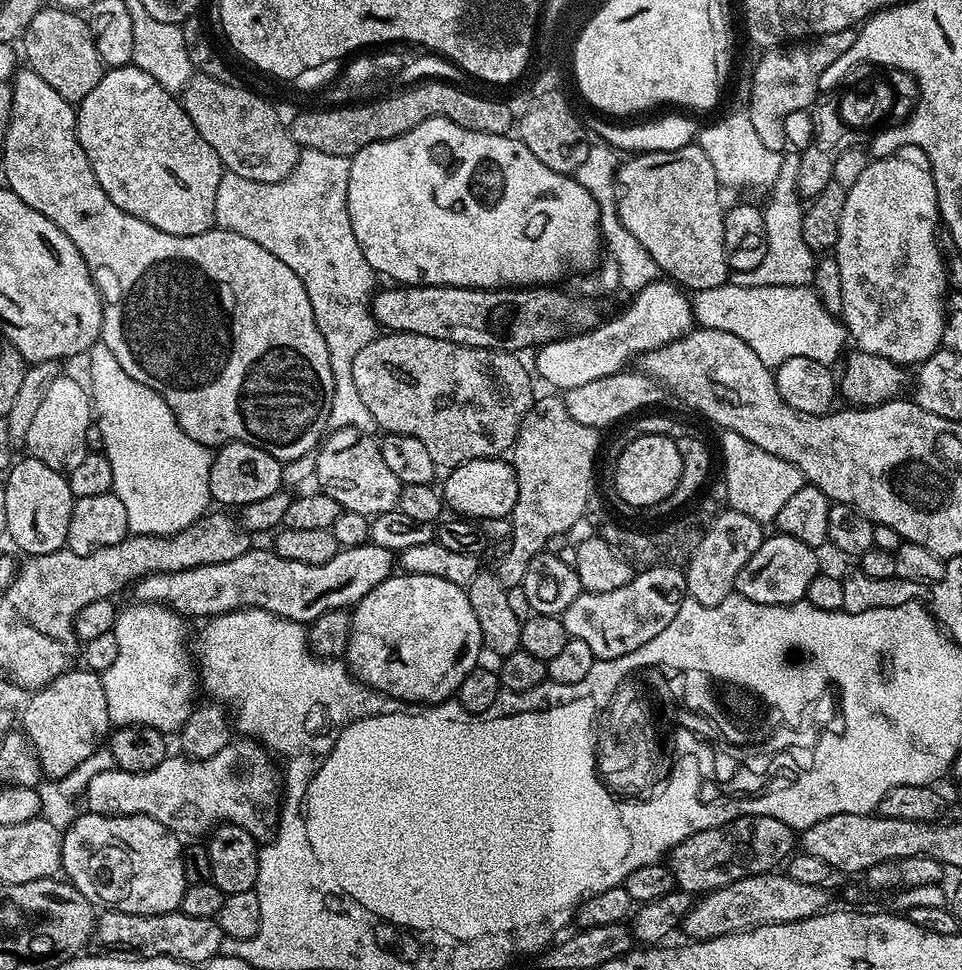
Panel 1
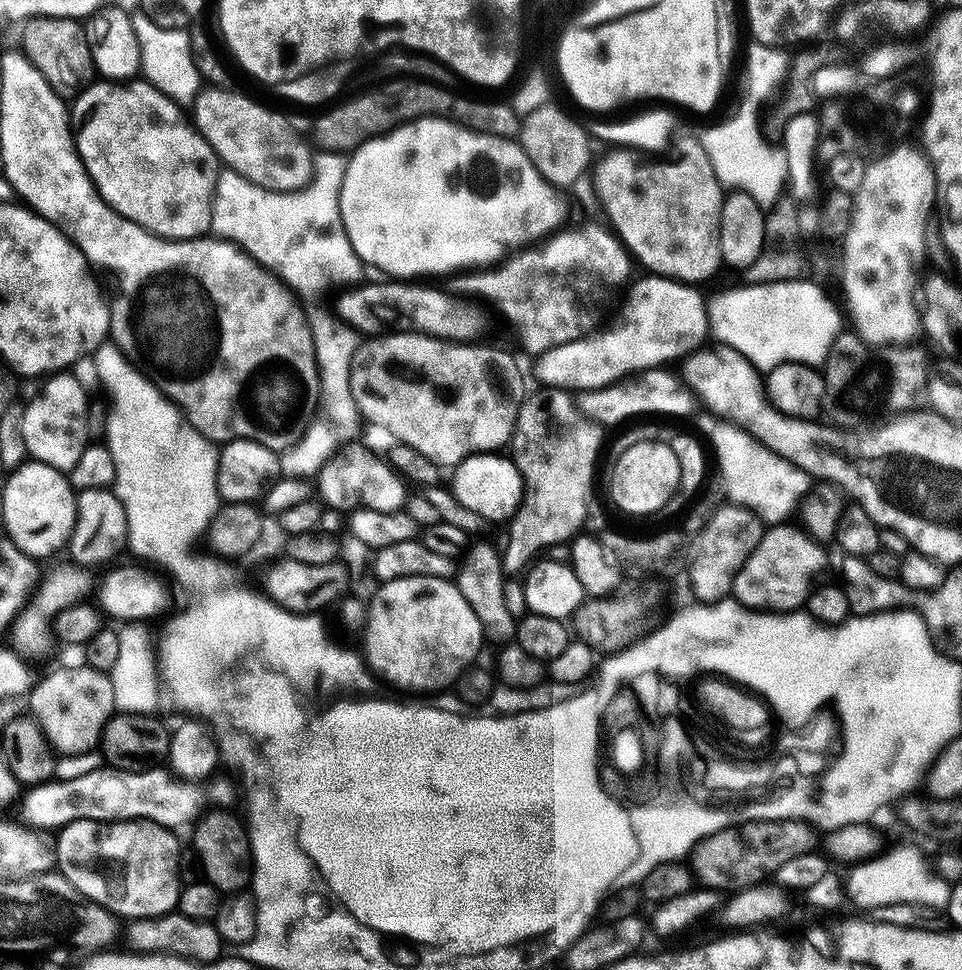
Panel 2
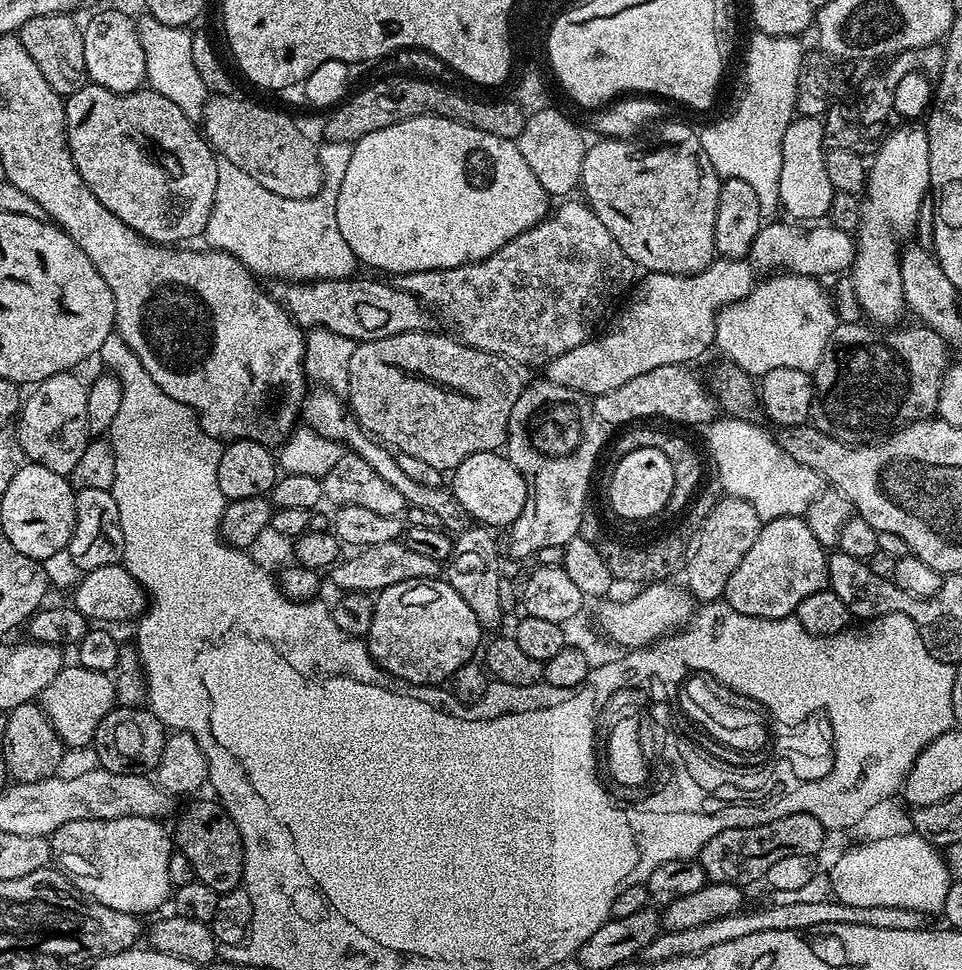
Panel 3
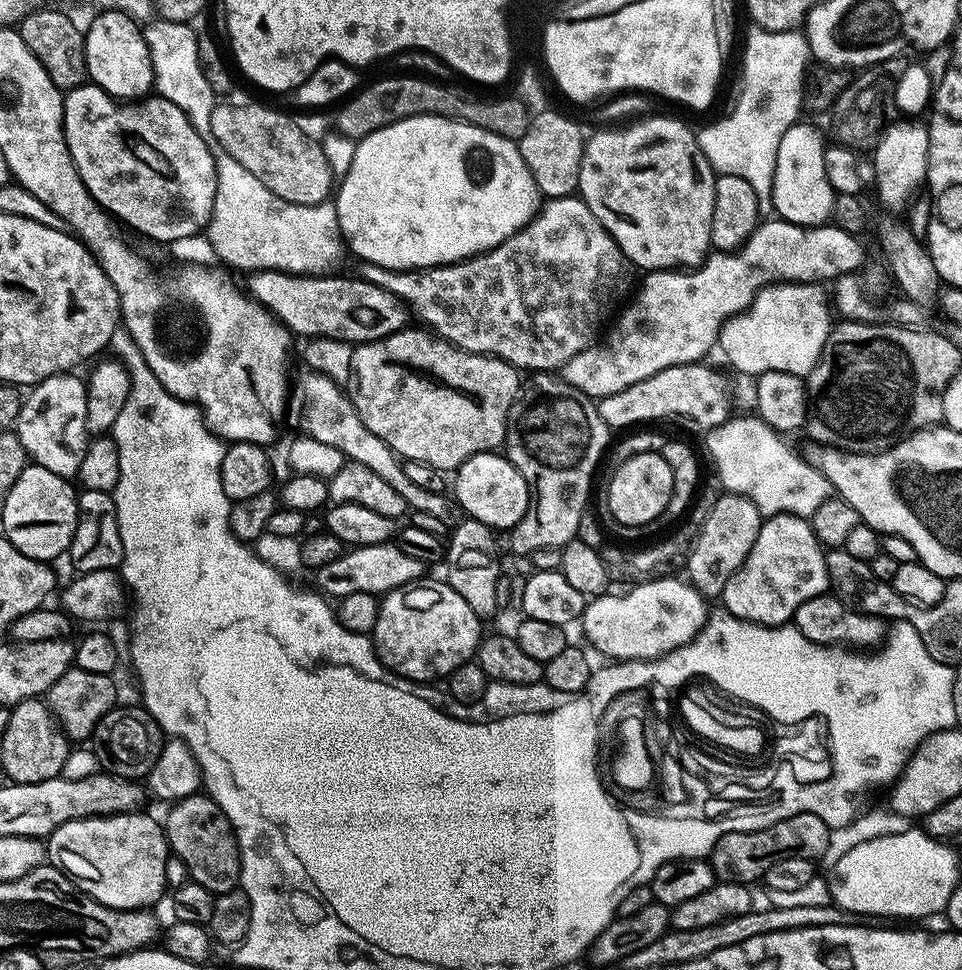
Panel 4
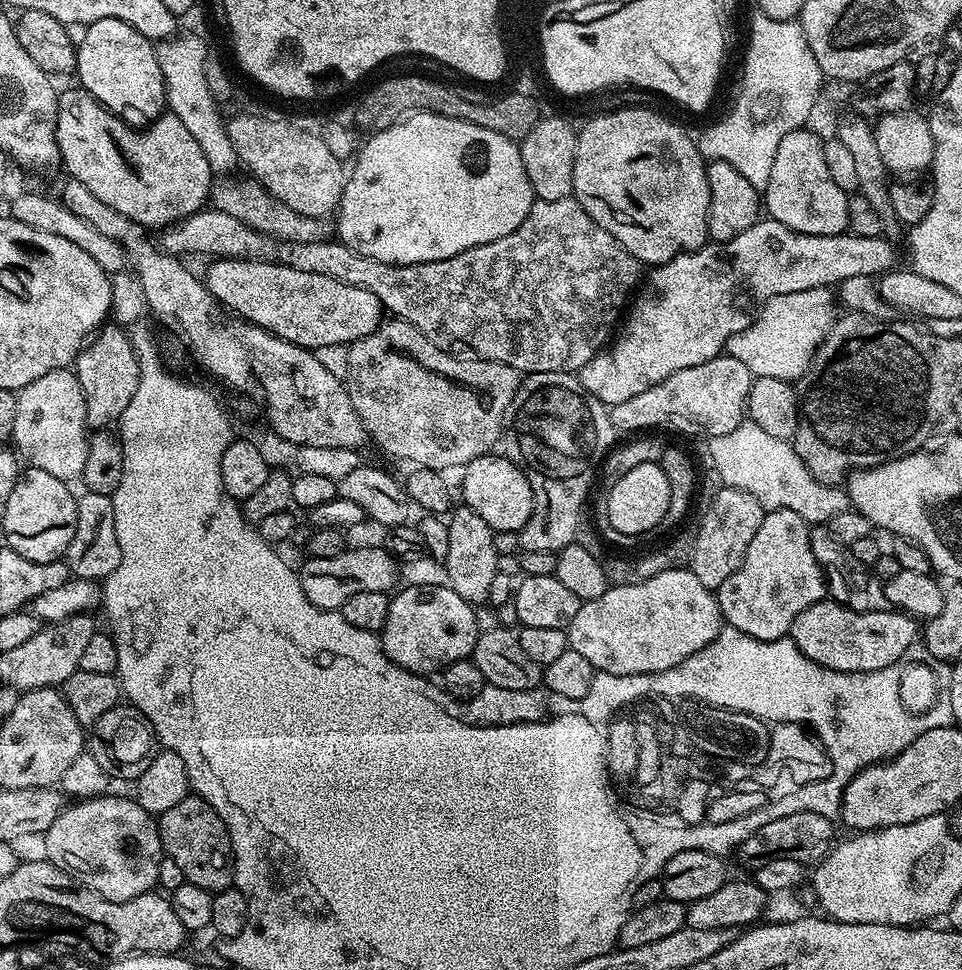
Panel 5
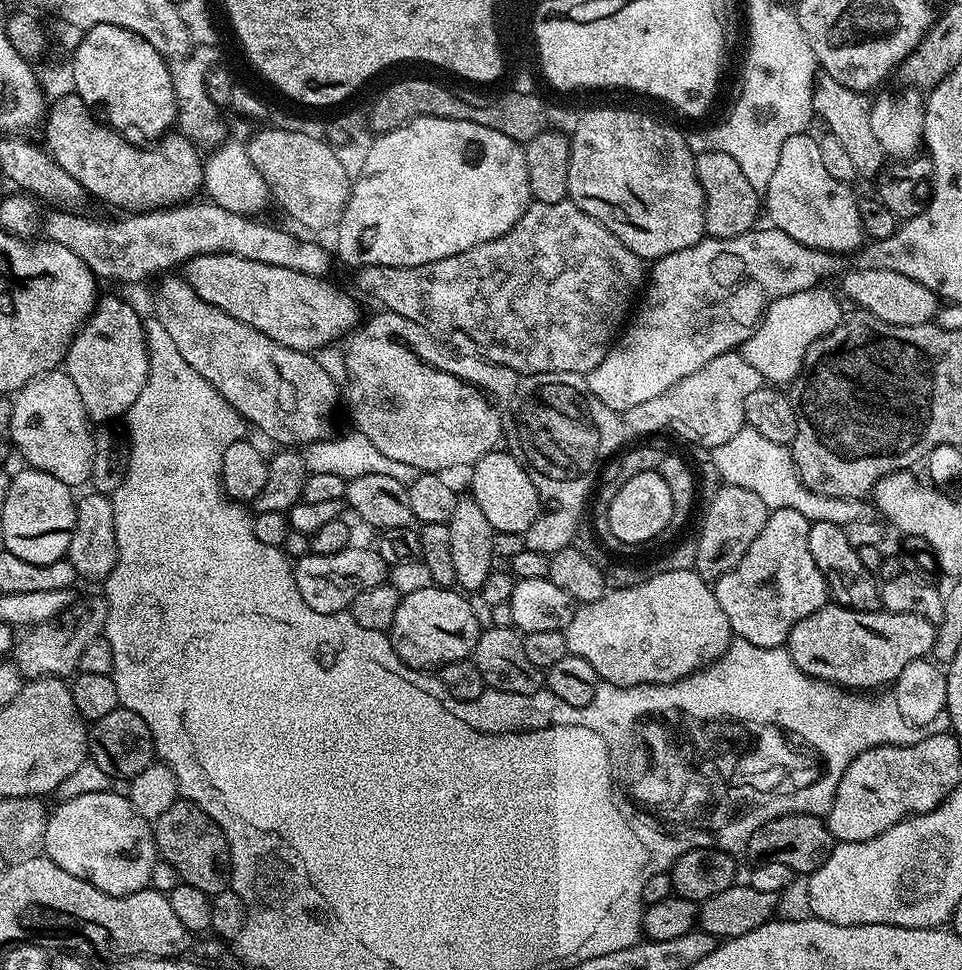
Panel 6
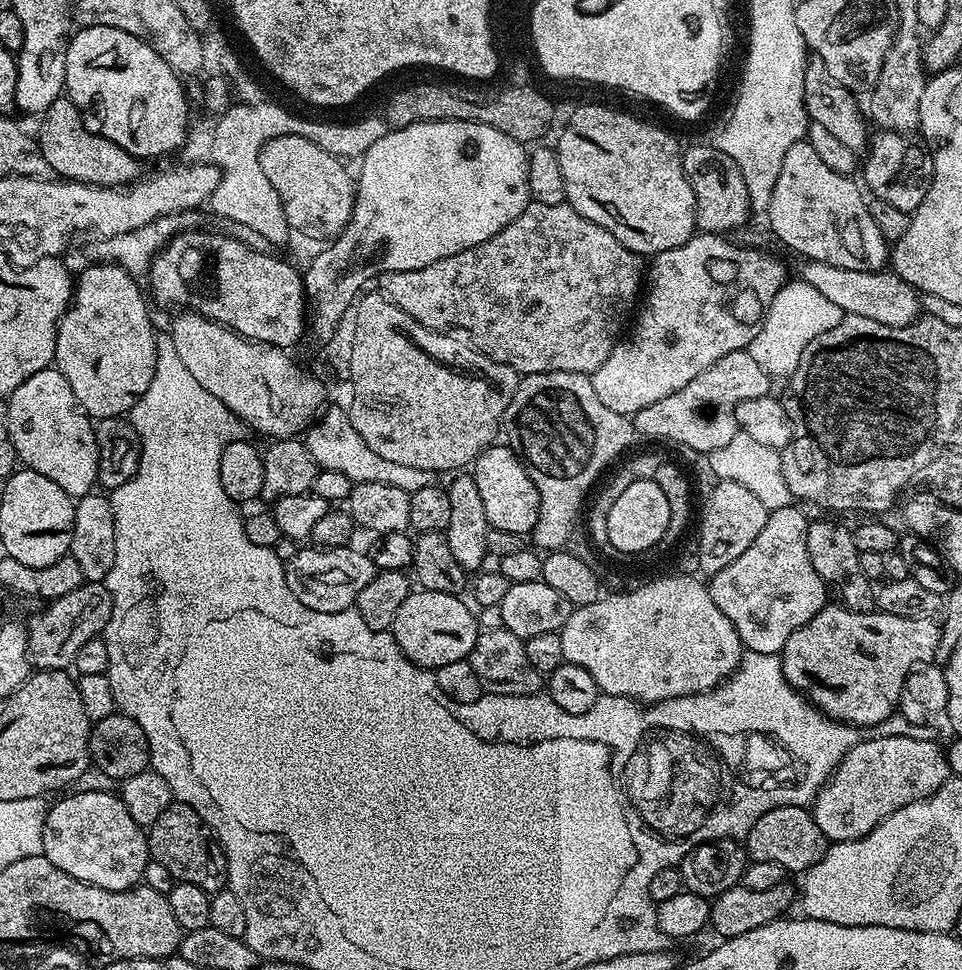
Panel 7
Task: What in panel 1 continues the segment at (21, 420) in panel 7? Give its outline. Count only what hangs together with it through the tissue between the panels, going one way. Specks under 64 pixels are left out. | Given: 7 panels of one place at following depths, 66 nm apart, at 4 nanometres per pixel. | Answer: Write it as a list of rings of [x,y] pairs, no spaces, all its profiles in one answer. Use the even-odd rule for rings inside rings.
[[[62,374],[50,382],[50,390],[46,390],[38,405],[23,441],[31,459],[50,466],[50,470],[55,472],[66,474],[74,470],[74,466],[79,466],[88,453],[88,431],[94,426],[94,409],[89,389],[81,381],[80,384],[71,380],[68,374]]]

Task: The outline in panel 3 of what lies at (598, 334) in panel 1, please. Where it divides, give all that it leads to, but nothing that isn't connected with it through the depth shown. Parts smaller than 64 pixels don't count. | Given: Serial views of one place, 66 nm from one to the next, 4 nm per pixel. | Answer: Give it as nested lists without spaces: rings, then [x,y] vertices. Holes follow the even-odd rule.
[[[778,221],[761,227],[758,237],[754,240],[754,246],[743,260],[717,258],[712,261],[711,266],[697,272],[695,276],[648,272],[645,280],[635,285],[631,293],[633,304],[625,306],[624,313],[620,316],[620,328],[614,329],[609,336],[604,336],[601,340],[599,338],[587,340],[582,346],[574,346],[574,350],[566,350],[566,354],[549,360],[546,365],[547,379],[558,382],[558,386],[572,388],[585,397],[595,398],[630,382],[630,378],[638,378],[638,374],[646,374],[658,366],[687,365],[692,362],[688,360],[698,359],[708,347],[710,349],[713,347],[716,339],[716,313],[726,305],[735,304],[736,301],[750,295],[758,283],[758,278],[765,275],[764,271],[776,268],[772,270],[783,270],[793,276],[825,278],[824,276],[832,276],[835,272],[847,273],[851,269],[852,259],[855,256],[855,241],[849,233],[840,231],[831,224],[804,231]]]

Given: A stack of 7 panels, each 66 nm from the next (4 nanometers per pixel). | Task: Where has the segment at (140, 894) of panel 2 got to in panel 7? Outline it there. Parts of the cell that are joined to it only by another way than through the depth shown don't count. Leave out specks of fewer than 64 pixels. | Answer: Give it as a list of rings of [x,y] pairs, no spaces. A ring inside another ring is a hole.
[[[72,792],[64,795],[59,797],[61,800],[56,805],[53,803],[49,807],[46,814],[42,830],[44,857],[54,862],[58,870],[70,874],[70,878],[78,878],[102,890],[121,892],[127,888],[137,887],[143,881],[144,871],[150,859],[148,838],[145,829],[141,828],[138,822],[134,822],[134,818],[130,818],[130,810],[126,810],[119,795],[111,792]]]

